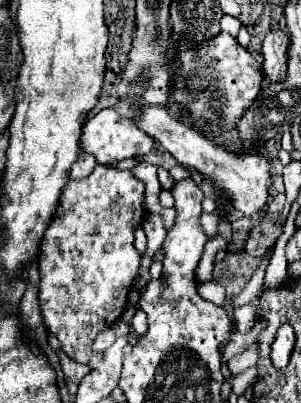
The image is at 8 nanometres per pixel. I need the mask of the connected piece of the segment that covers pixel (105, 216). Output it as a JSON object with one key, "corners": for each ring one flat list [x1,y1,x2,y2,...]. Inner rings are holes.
{"corners":[[95,166,93,174,83,178,83,180,69,180,67,186,63,188,61,192,61,198,59,198,59,206,57,206,57,212,53,214,45,234,43,234,43,240,41,240,41,248,39,248,39,304,41,304,41,316,43,316,43,322,47,326,47,330,61,342,61,348,63,352,73,358,75,362,81,362,81,364,89,364,91,360,91,344,95,340,95,336,109,328,111,324,115,324,117,318,121,318,125,306,127,306,127,294,131,290,131,284,135,282,137,278,137,268,139,268,139,262,141,262,141,254,135,250,133,246,133,232,135,228,143,222,145,218,145,208,143,208,143,196,145,196,145,186,139,178,133,176,131,170,117,170,113,166]]}

